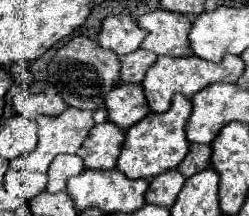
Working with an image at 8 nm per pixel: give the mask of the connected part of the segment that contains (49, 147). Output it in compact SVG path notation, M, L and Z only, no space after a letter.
M68 107L56 117L36 117L38 145L32 155L26 157L28 171L46 173L52 159L60 153L76 153L94 125L92 111L80 111Z

